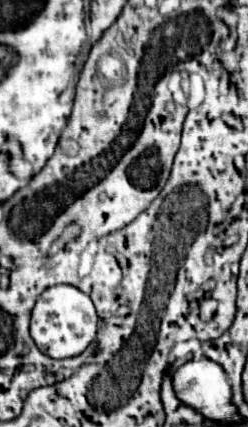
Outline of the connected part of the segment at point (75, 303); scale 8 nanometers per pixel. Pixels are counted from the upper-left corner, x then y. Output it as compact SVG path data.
M57 284L47 288L31 314L31 336L37 348L51 358L79 356L97 335L97 312L93 300L75 286Z

